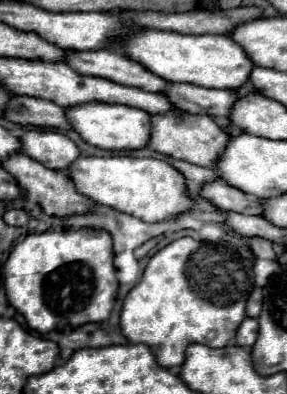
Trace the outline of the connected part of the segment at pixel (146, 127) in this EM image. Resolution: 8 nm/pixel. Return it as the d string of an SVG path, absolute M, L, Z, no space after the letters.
M90 101L82 105L66 107L66 119L70 121L70 127L90 145L96 145L100 149L110 151L122 151L122 149L142 149L148 143L150 137L150 115L142 109L120 105L120 103L104 103L104 101Z

